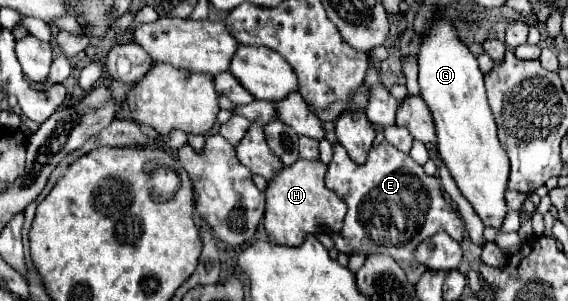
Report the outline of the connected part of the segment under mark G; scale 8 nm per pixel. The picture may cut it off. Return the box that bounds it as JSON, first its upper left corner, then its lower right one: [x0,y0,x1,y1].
[418,16,510,228]

